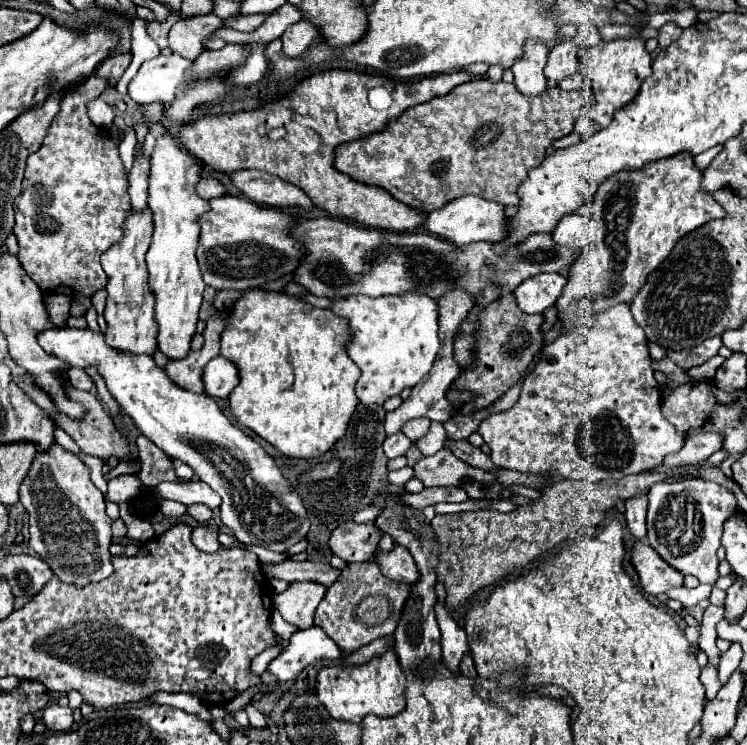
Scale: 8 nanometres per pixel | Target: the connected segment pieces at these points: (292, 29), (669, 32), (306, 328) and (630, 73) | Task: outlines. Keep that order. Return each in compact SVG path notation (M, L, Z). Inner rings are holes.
M301 20L295 26L289 26L283 36L283 54L289 58L297 58L301 56L313 42L319 40L319 32L317 28L313 28L309 22Z
M669 22L669 24L665 24L663 28L661 28L661 32L659 32L659 46L661 48L667 48L669 44L673 44L679 36L681 36L681 28L677 26L677 24L673 24L673 22Z
M257 288L245 290L243 298L231 308L227 330L221 336L221 356L233 360L241 376L239 386L229 396L231 412L237 422L259 434L285 456L313 460L325 454L345 436L357 408L355 382L361 370L347 358L343 342L347 342L347 320L329 310L315 310L311 304L281 292L263 292ZM321 318L327 320L325 328L319 326Z
M641 36L633 38L617 38L611 42L599 42L597 46L583 48L578 52L579 63L583 64L583 72L589 76L593 84L593 94L597 104L589 108L589 118L599 126L607 126L613 120L615 110L623 106L623 102L631 102L635 90L639 90L643 78L651 74L651 56L645 48L645 40Z

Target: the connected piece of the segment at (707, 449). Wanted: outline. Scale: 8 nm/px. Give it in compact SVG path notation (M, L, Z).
M699 432L685 440L685 446L679 454L671 454L667 458L667 466L679 466L679 464L691 464L691 462L703 462L713 452L717 452L723 446L723 436L719 432Z

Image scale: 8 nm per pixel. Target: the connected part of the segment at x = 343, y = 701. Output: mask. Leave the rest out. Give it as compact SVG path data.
M387 650L385 656L373 658L369 664L363 666L323 668L317 676L317 696L319 702L329 710L331 718L353 722L357 726L361 726L361 720L367 714L379 718L391 718L401 714L405 708L405 688L407 676L403 674L393 650Z

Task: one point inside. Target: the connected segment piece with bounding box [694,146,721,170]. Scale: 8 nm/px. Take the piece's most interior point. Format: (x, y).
(702, 160)

